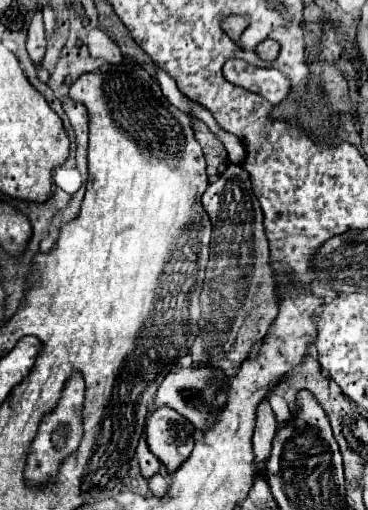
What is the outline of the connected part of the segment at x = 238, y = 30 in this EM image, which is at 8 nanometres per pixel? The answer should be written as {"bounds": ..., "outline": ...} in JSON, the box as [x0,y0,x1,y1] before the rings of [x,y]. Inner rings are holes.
{"bounds":[222,16,249,44],"outline":[[[232,16],[236,18],[234,21],[229,21],[227,26],[227,20],[223,21],[222,27],[225,33],[237,44],[240,43],[239,37],[242,32],[248,27],[249,19],[242,16]],[[228,29],[228,31],[227,31]]]}

